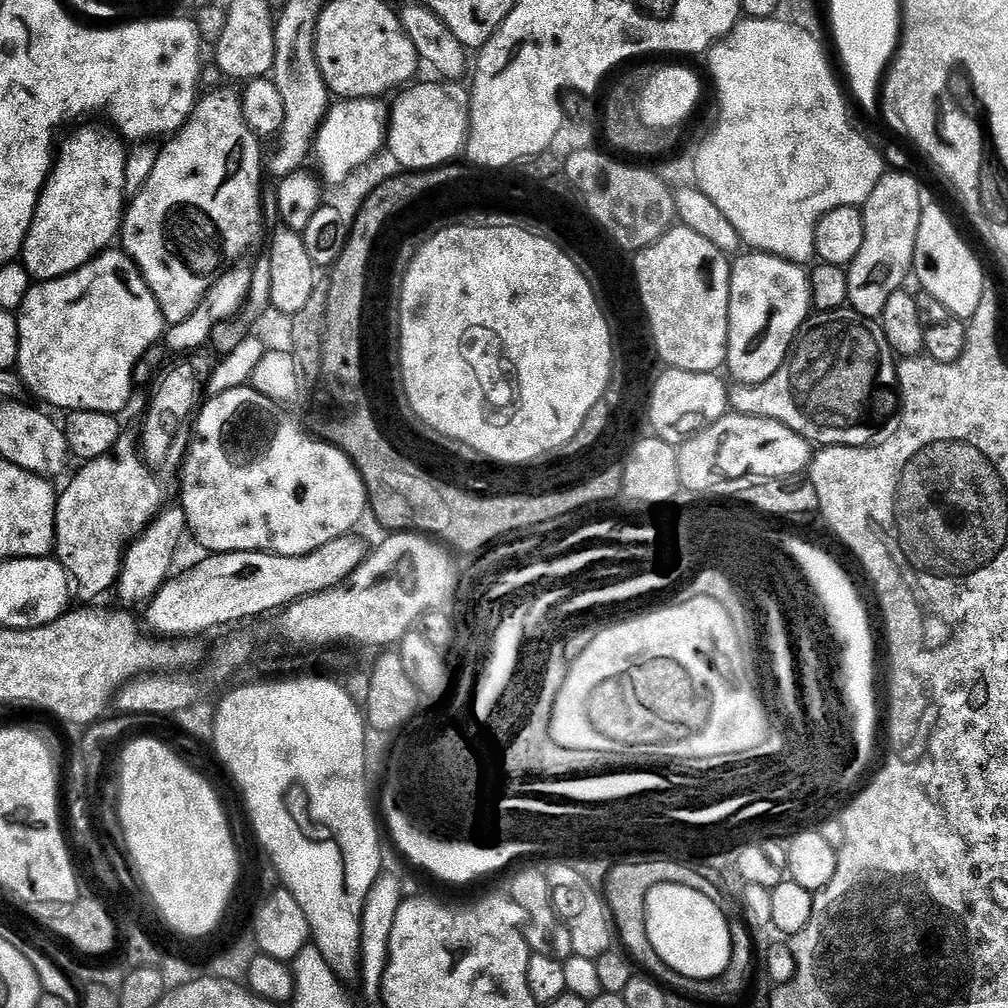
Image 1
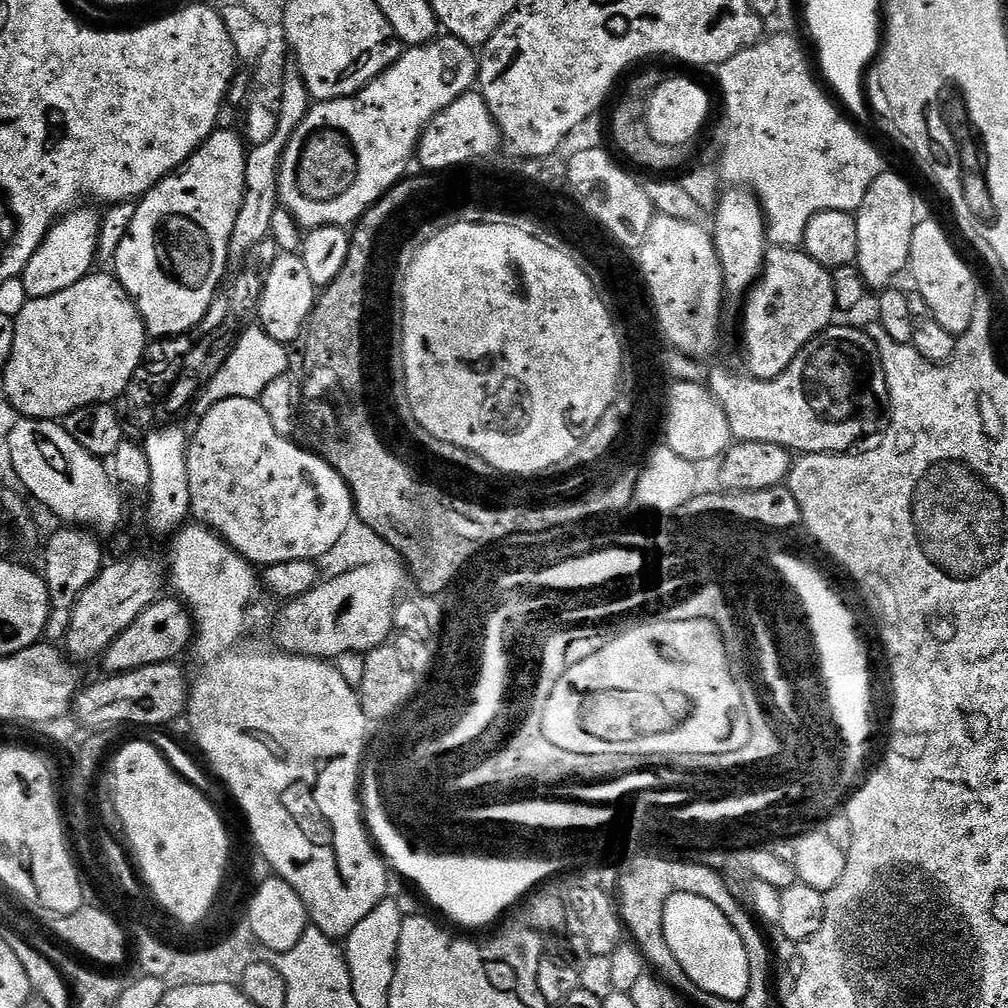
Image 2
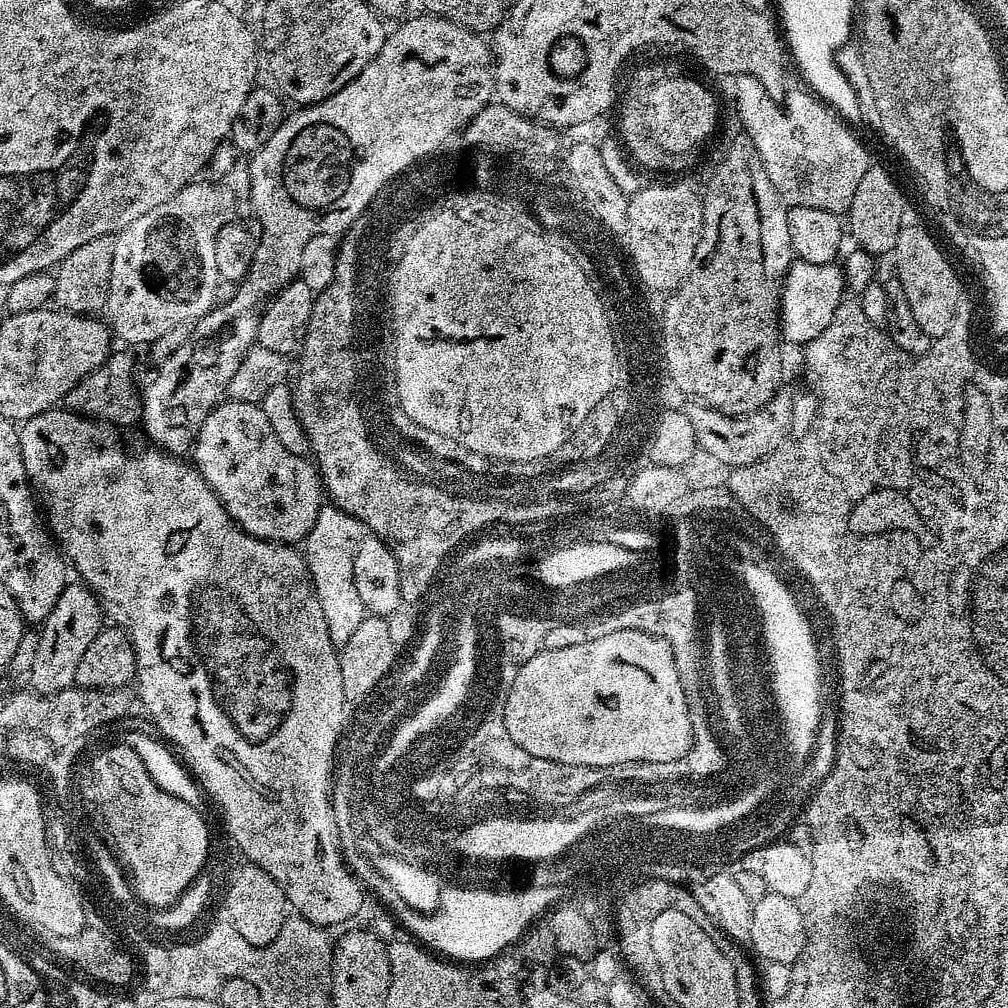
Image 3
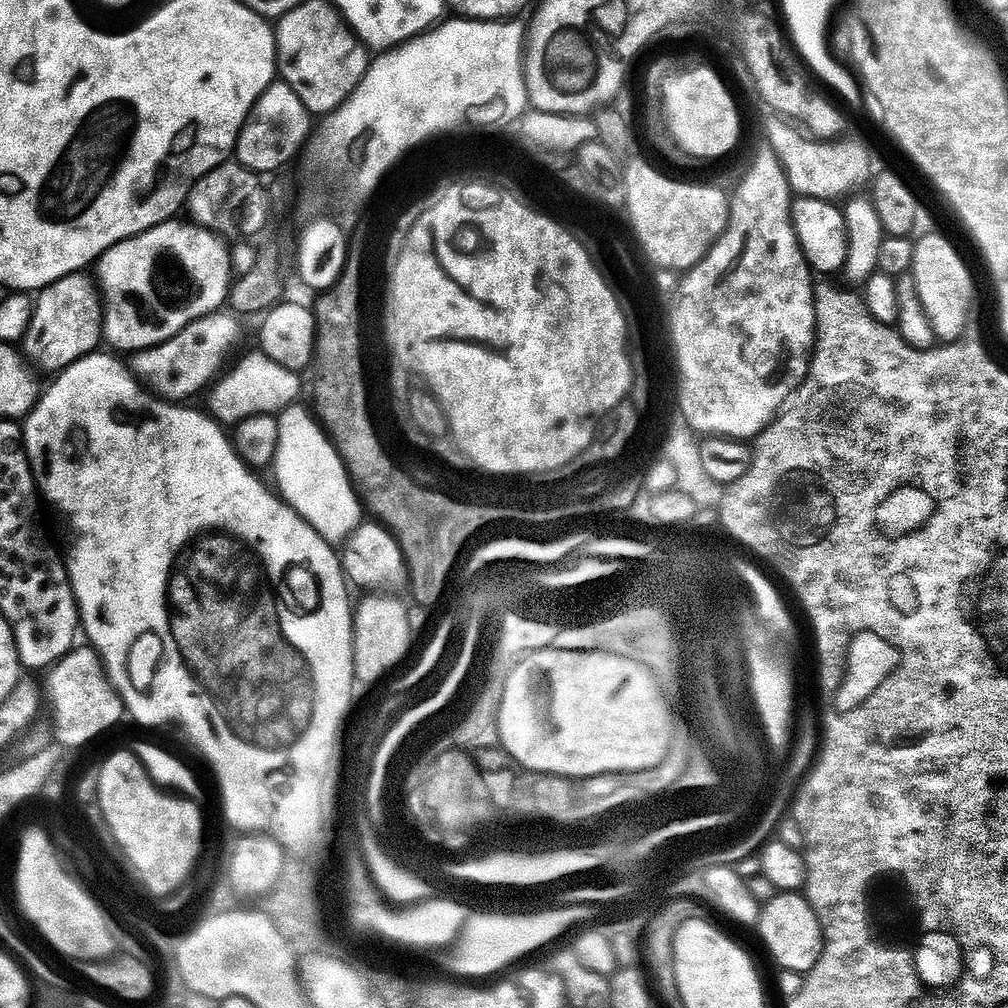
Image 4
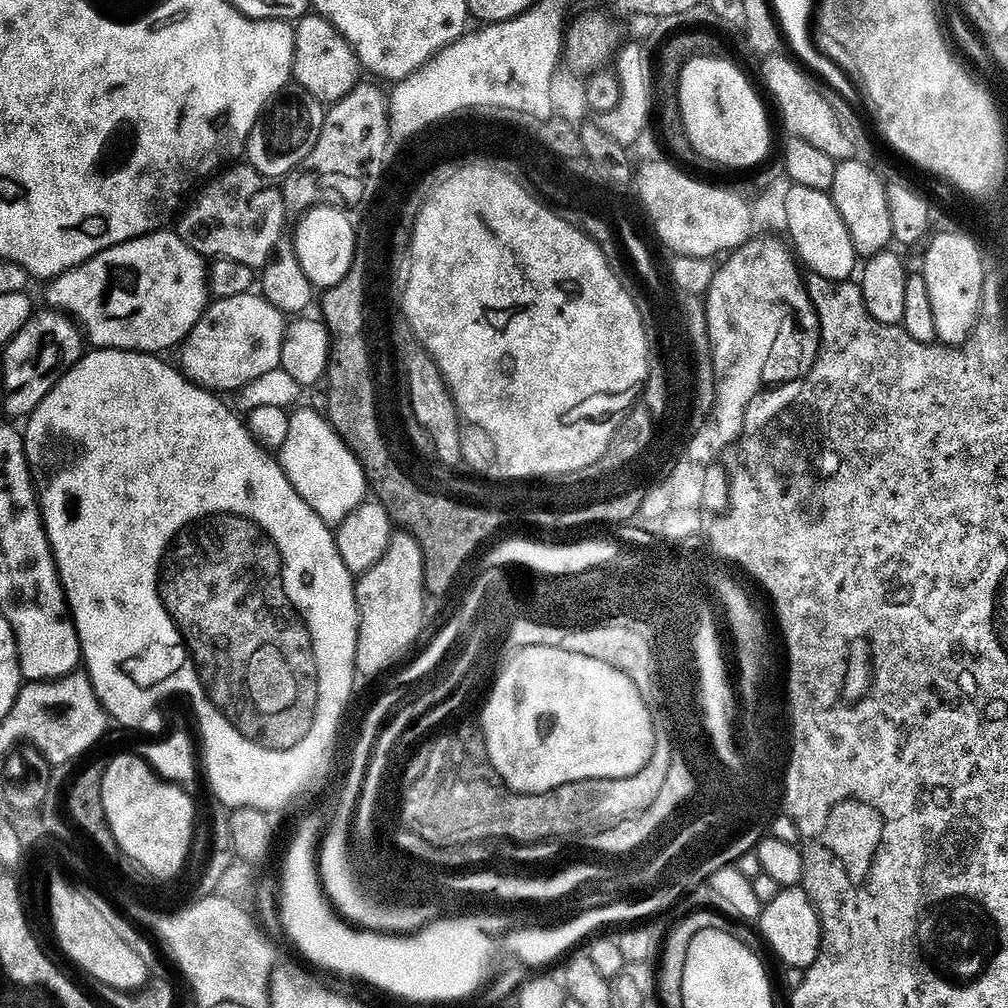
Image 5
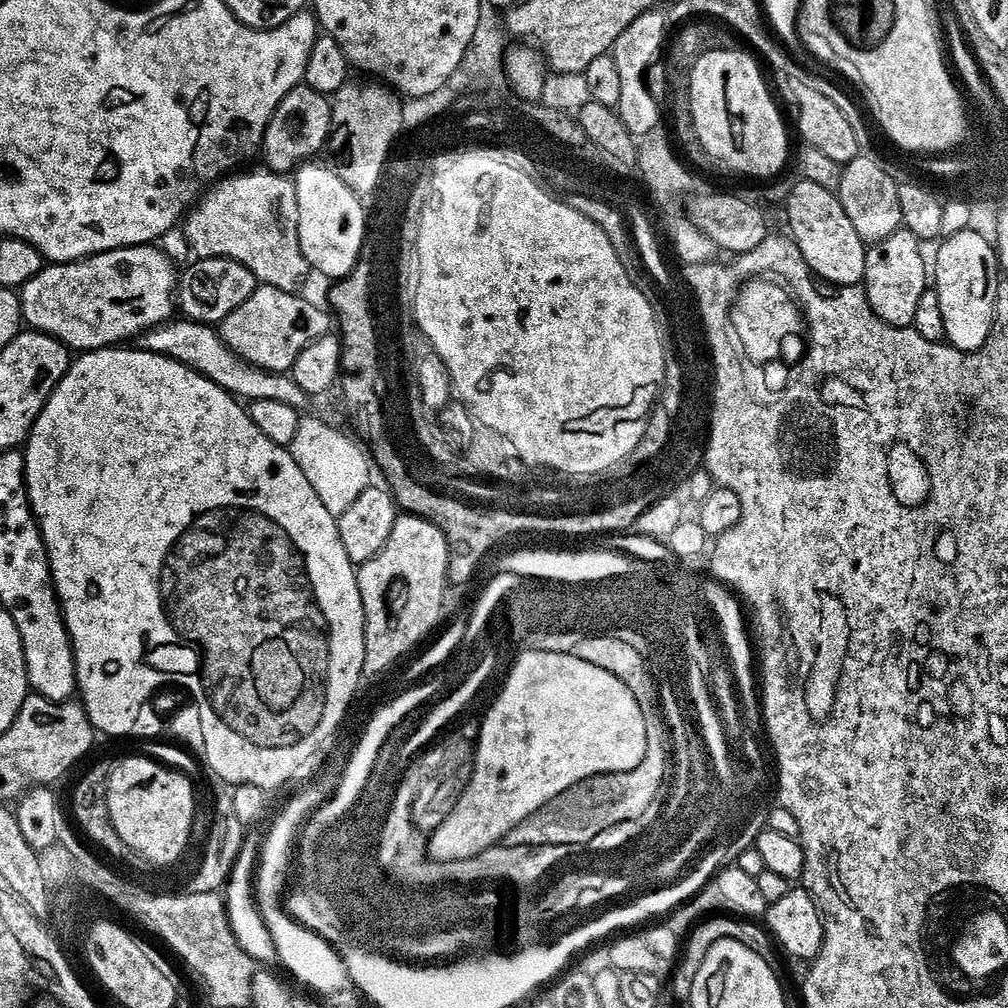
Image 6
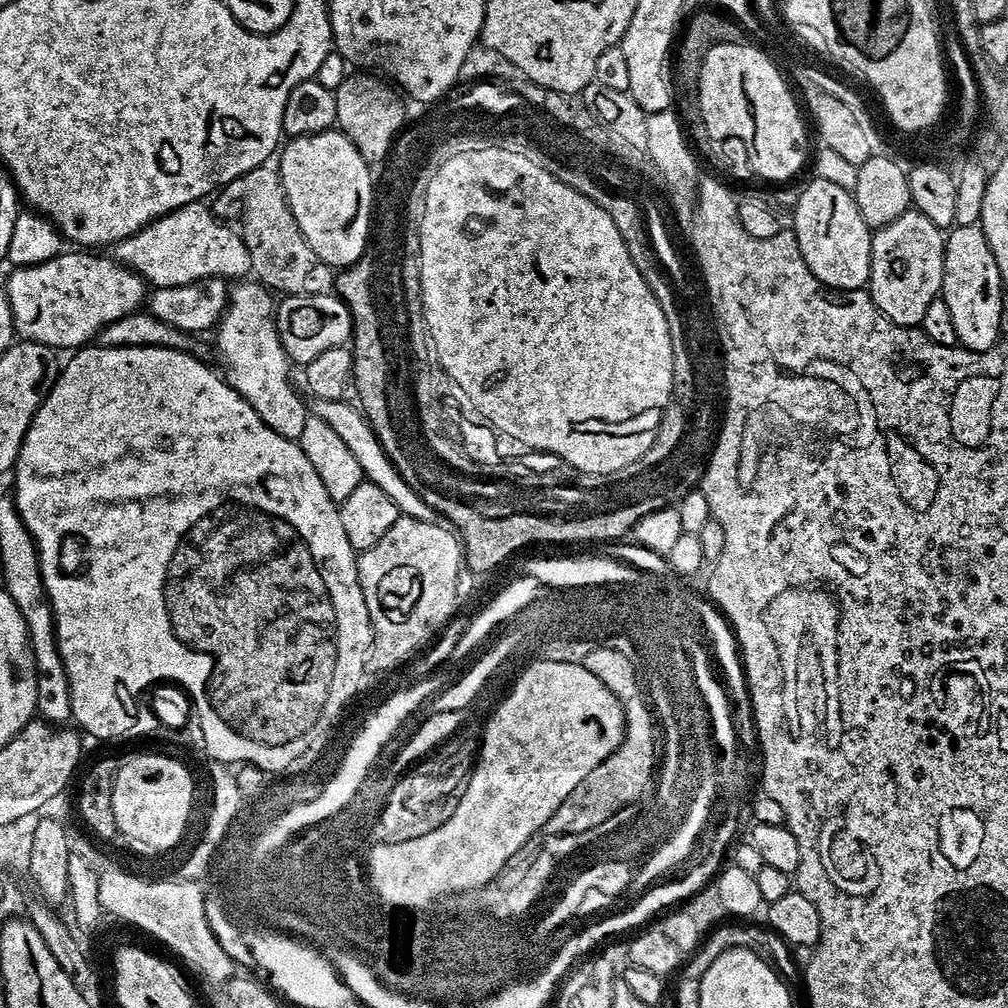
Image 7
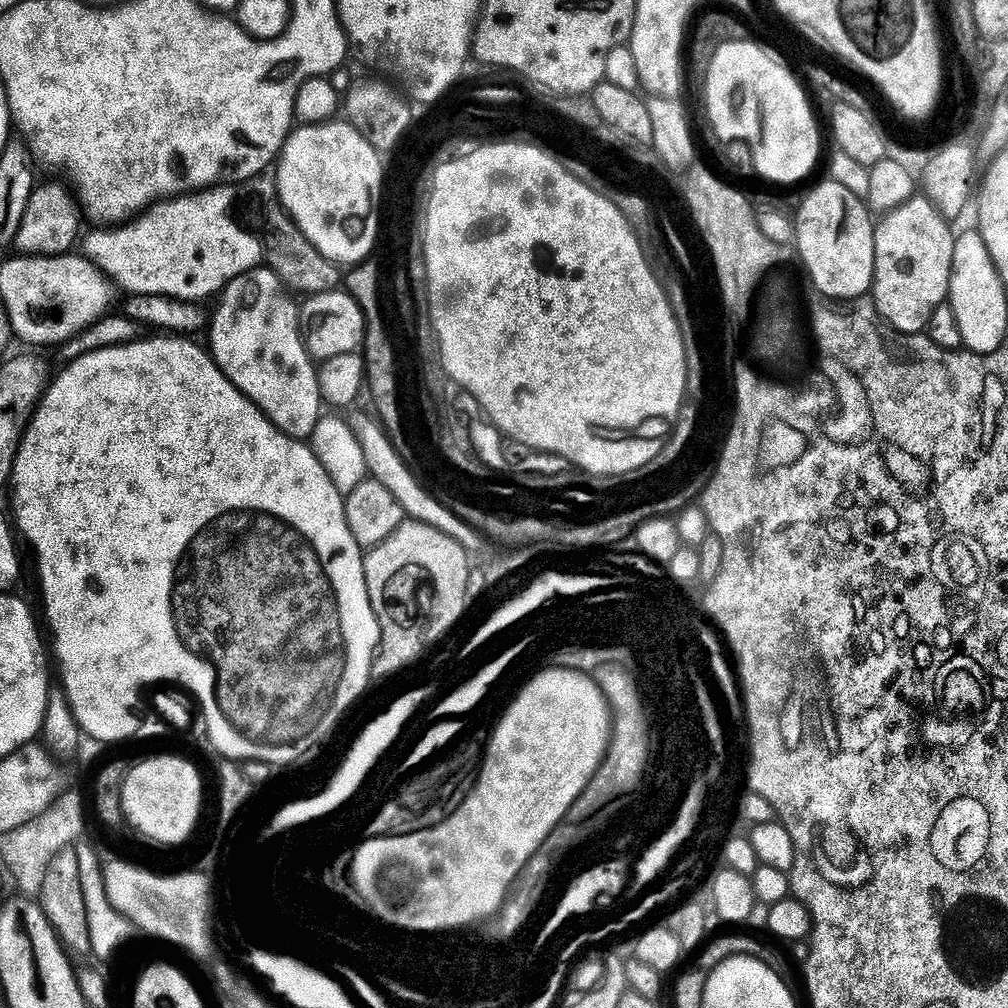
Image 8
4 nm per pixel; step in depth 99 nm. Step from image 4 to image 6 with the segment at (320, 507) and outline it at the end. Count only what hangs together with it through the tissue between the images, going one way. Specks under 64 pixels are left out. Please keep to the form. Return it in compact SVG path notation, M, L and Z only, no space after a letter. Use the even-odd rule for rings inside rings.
M304 418L290 445L292 456L298 466L302 466L302 474L306 474L306 478L310 478L310 486L314 486L314 494L322 498L322 506L326 506L326 510L337 518L346 514L346 509L362 494L362 490L370 487L373 483L372 472L374 476L369 453L351 435L348 436L343 436L324 420Z

